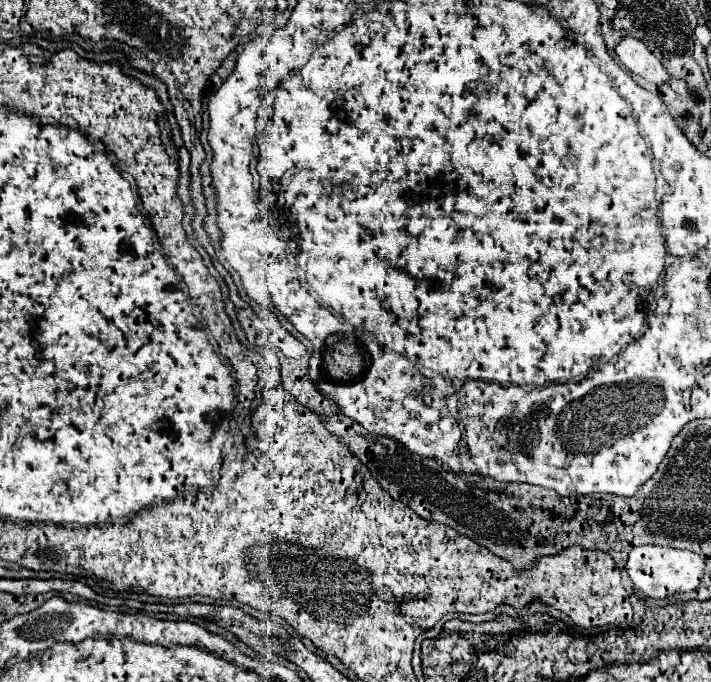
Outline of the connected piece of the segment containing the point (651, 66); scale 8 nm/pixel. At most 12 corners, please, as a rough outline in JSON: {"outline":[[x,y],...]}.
{"outline":[[642,41],[616,43],[622,67],[650,83],[670,83],[680,95],[686,83],[670,79],[662,63]]}

